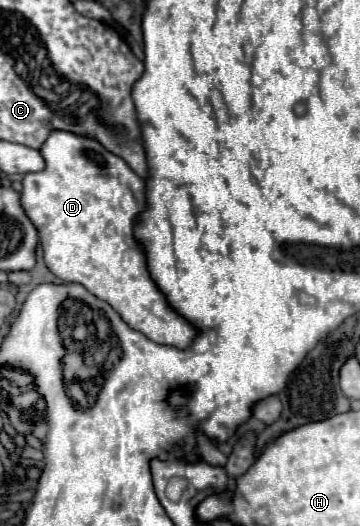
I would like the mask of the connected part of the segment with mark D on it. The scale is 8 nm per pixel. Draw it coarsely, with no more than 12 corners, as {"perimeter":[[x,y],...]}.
{"perimeter":[[53,129],[21,207],[47,267],[151,341],[197,331],[133,239],[145,181]]}

